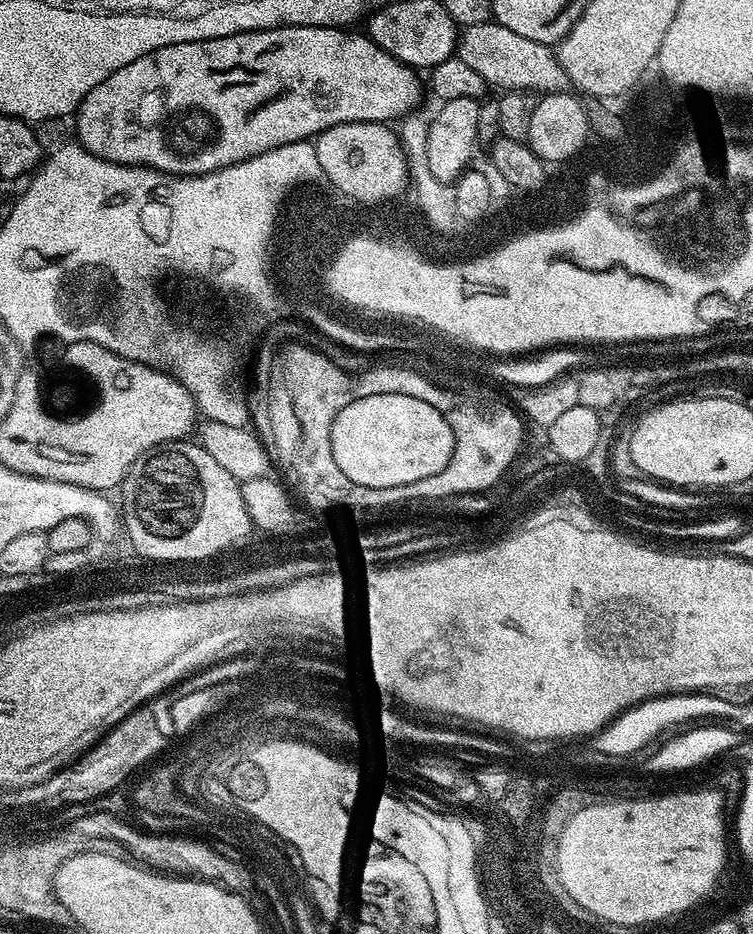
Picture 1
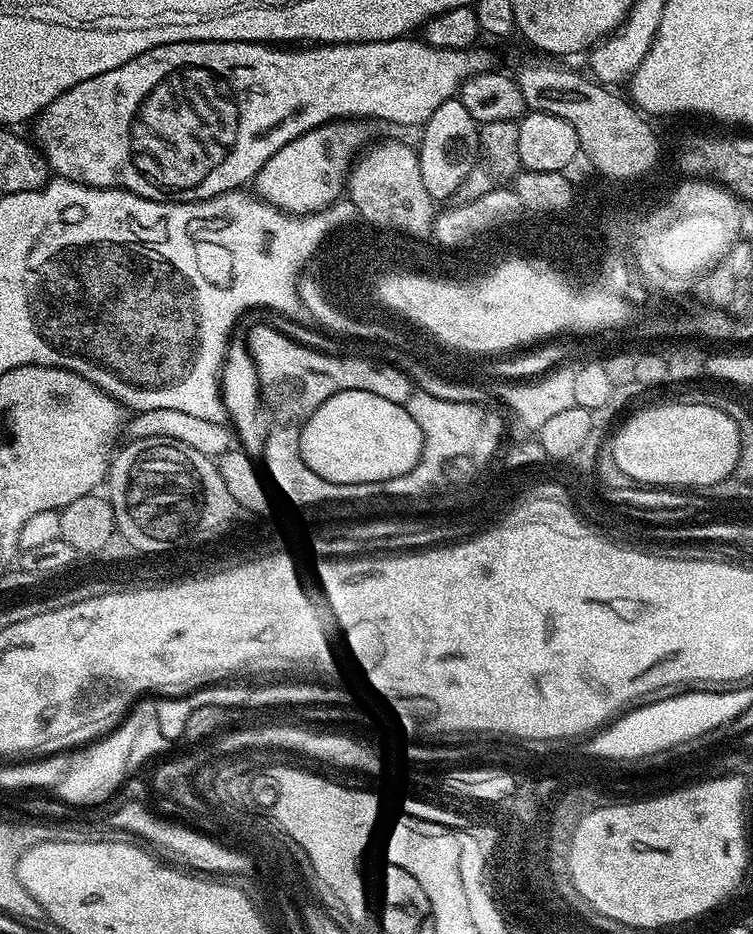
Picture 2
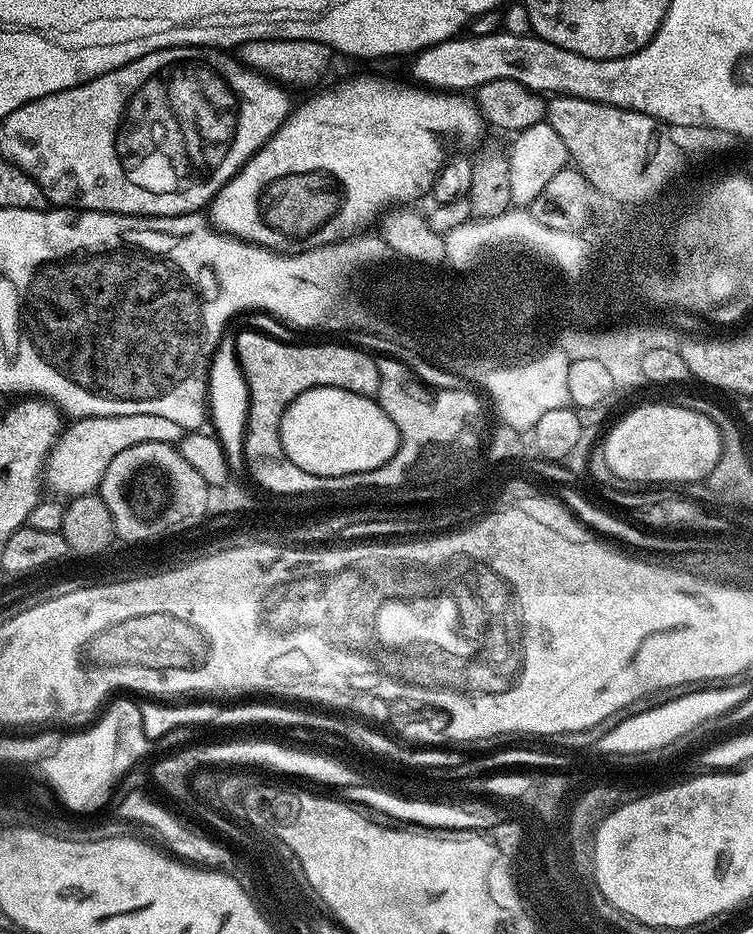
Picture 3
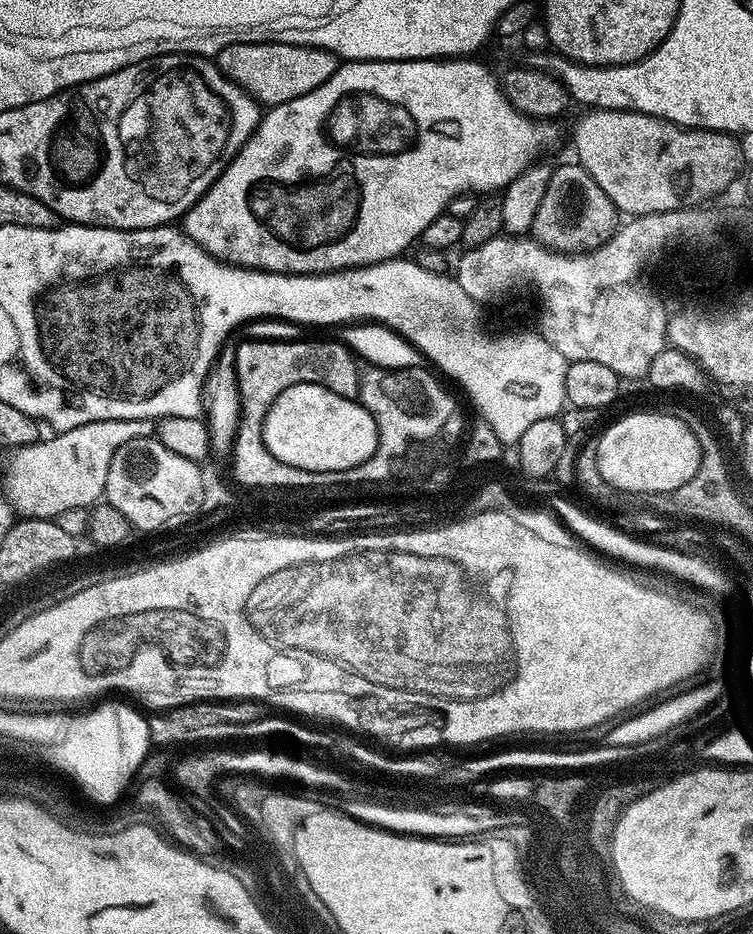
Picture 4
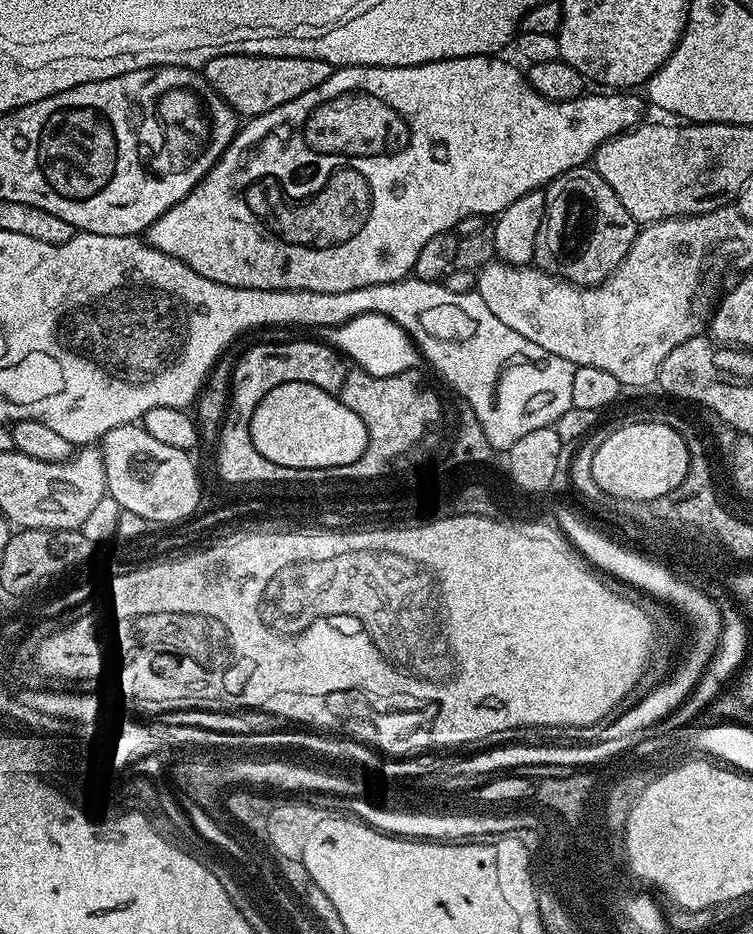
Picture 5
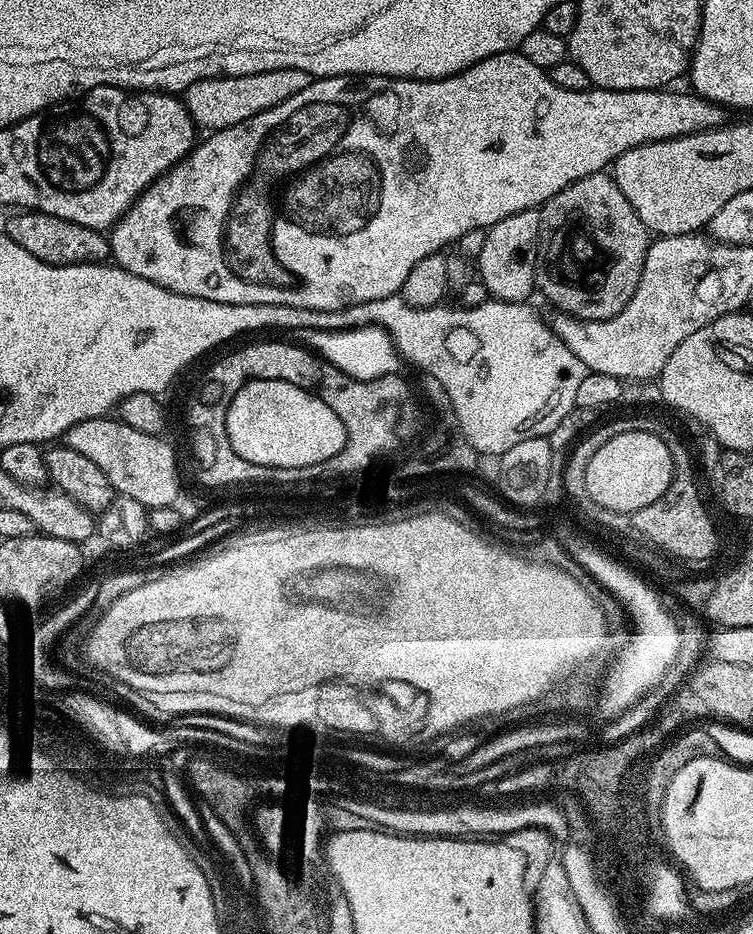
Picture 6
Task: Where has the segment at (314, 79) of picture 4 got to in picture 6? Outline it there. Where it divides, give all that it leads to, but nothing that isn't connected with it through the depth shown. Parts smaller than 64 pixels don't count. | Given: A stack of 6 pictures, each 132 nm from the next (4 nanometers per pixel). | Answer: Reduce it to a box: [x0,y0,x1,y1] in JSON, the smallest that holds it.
[182,68,312,132]

